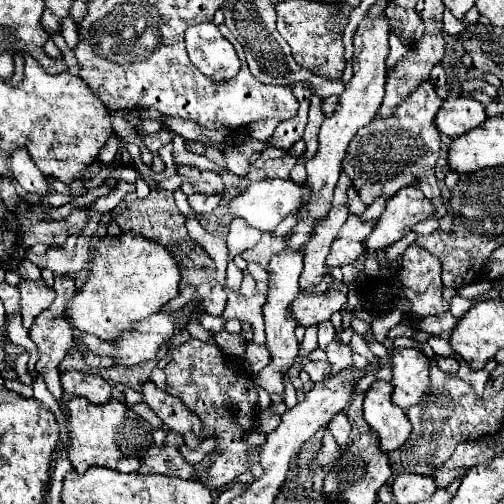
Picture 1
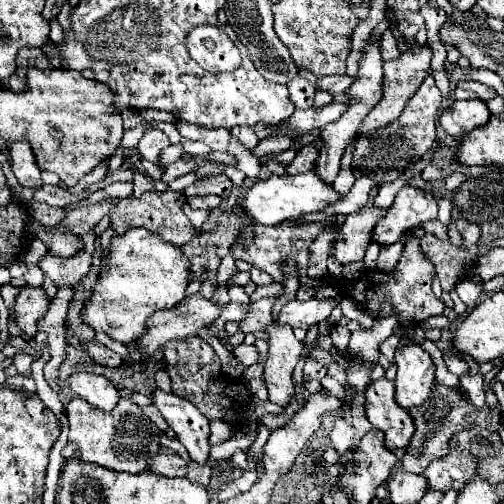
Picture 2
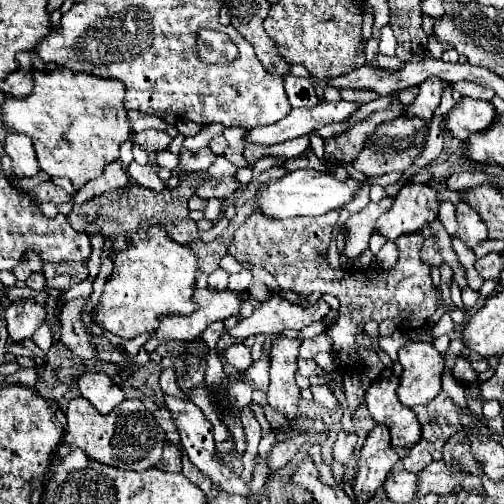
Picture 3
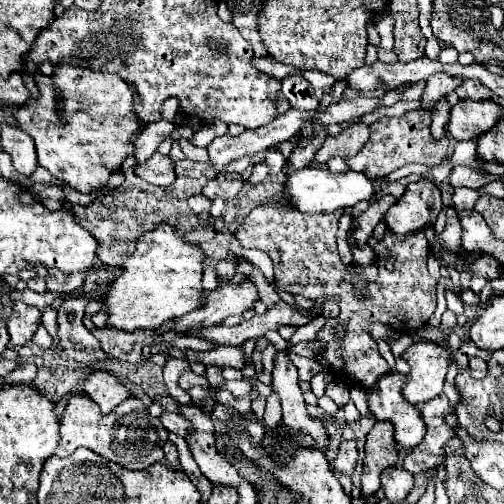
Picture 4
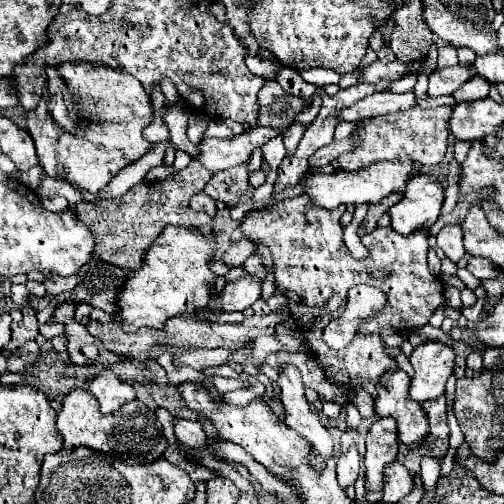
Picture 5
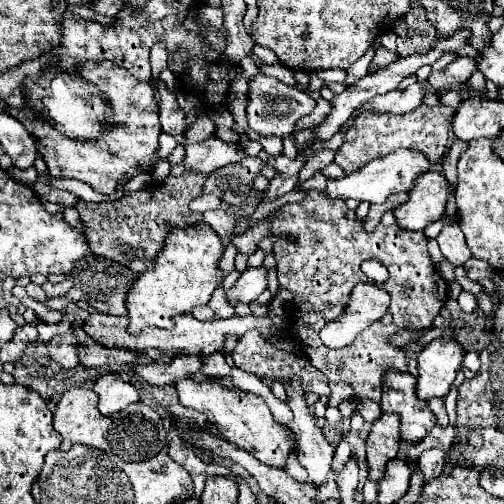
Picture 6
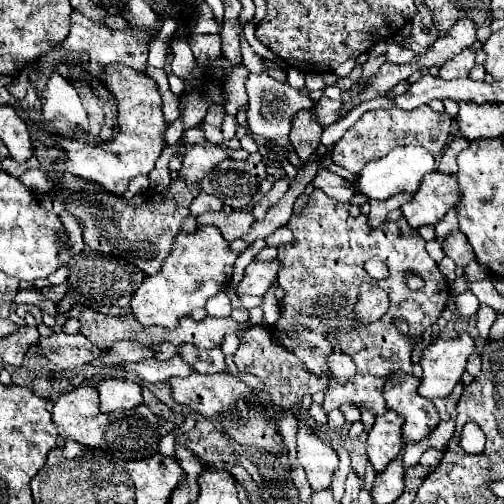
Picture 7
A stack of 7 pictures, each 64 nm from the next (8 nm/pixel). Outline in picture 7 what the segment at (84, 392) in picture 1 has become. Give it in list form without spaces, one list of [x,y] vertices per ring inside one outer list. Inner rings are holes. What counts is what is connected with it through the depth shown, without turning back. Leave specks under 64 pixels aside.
[[[106,378],[98,384],[100,392],[100,410],[102,412],[116,412],[116,410],[130,410],[142,404],[142,386],[134,380],[122,378]]]

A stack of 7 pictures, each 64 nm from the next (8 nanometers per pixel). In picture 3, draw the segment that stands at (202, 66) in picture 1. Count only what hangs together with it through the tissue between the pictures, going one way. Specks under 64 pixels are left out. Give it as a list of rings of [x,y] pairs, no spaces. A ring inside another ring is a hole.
[[[216,30],[200,32],[198,52],[200,52],[202,60],[206,60],[210,64],[224,64],[224,62],[230,62],[238,56],[234,42],[226,34],[216,32]]]

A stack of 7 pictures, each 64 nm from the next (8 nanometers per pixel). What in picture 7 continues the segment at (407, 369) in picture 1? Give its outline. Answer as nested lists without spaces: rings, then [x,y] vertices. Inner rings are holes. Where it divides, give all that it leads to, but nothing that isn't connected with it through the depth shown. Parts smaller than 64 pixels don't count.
[[[466,332],[440,334],[428,350],[422,352],[422,384],[420,396],[444,398],[460,382],[466,372],[466,360],[476,352],[476,342]]]

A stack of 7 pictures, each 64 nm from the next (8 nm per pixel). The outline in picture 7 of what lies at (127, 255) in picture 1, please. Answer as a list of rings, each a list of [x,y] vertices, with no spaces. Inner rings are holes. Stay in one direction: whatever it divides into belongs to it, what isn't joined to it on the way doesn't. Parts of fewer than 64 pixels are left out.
[[[200,226],[194,234],[178,234],[172,254],[164,260],[160,274],[148,276],[132,296],[130,308],[142,326],[176,328],[178,320],[190,316],[194,308],[204,308],[208,298],[224,292],[240,254],[230,250],[228,240],[216,226]]]

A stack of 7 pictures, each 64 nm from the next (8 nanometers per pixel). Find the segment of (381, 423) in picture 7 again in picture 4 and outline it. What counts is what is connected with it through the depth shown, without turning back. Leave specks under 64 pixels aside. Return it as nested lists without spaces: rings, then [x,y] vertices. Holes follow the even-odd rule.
[[[376,422],[366,436],[366,448],[364,448],[364,474],[362,474],[364,496],[372,496],[380,490],[382,470],[394,466],[396,460],[398,460],[398,450],[394,442],[392,424]]]

